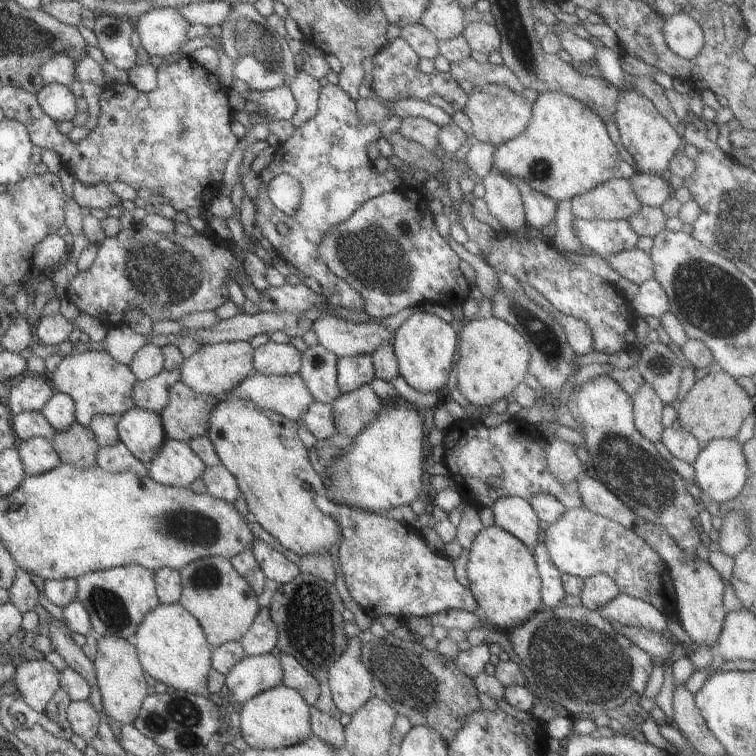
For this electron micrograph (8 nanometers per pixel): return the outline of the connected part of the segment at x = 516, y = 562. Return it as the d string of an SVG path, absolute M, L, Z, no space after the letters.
M495 525L483 527L469 547L466 573L469 590L487 623L497 628L513 628L541 608L540 578L525 544Z

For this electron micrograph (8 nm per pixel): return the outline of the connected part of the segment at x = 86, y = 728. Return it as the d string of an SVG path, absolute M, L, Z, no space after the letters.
M87 699L71 701L65 711L65 718L72 732L85 742L97 732L100 717Z

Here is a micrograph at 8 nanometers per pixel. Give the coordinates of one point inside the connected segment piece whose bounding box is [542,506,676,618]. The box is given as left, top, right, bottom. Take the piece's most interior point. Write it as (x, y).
(580, 543)

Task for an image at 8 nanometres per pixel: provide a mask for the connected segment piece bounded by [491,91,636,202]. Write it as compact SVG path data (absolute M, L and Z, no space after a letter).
M562 92L539 93L532 104L532 113L527 126L511 140L494 147L492 168L505 175L521 178L533 190L558 202L585 192L607 179L629 179L636 171L619 157L611 141L603 119L600 119L586 104Z

